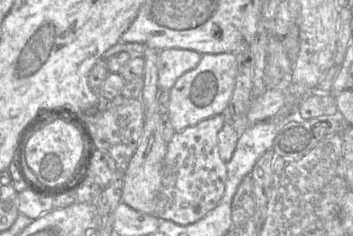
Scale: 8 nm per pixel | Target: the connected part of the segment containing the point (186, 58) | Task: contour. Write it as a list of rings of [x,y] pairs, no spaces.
[[[169,48],[159,51],[158,84],[161,90],[170,90],[185,72],[194,69],[201,54],[189,49]]]

